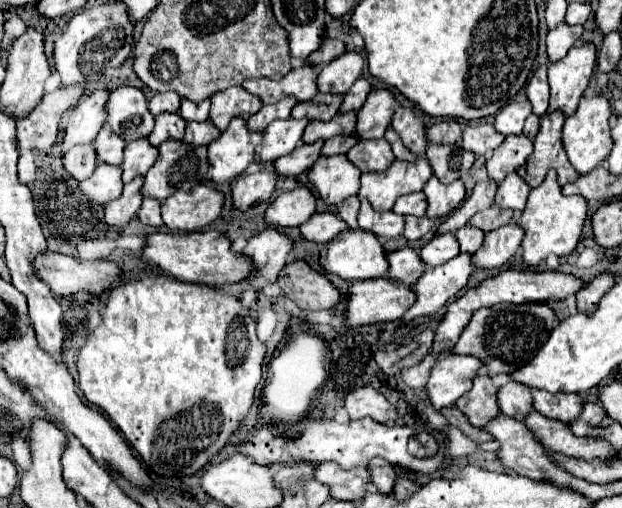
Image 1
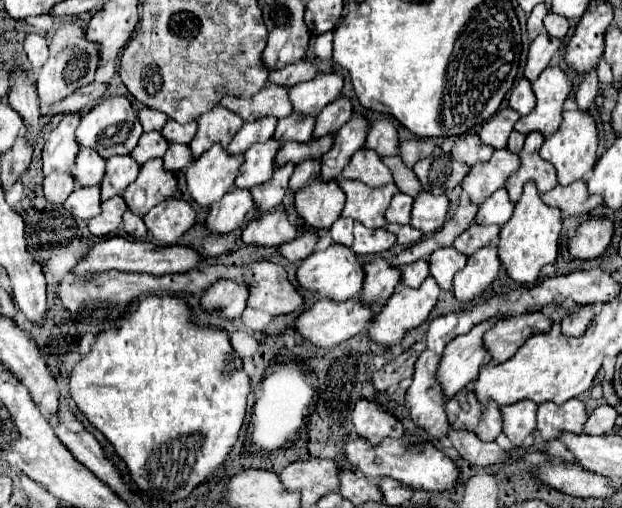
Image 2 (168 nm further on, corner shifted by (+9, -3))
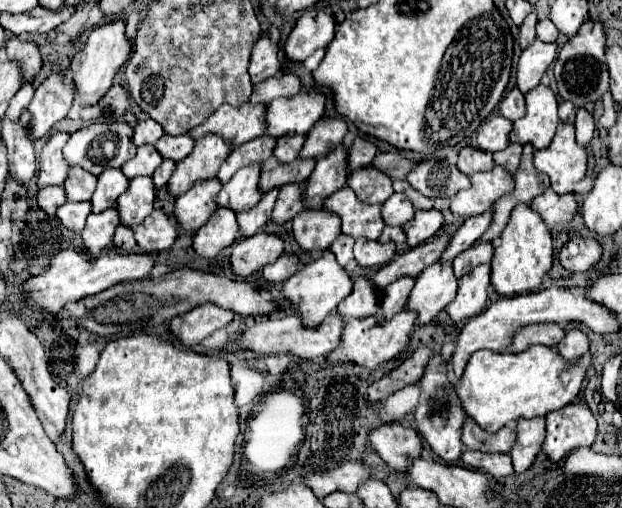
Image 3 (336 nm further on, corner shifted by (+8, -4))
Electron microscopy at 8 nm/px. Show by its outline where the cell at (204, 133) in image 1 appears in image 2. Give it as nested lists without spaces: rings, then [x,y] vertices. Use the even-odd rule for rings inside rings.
[[[171,144],[163,156],[163,168],[167,172],[177,172],[177,170],[185,170],[189,166],[189,146],[181,146],[181,144]]]

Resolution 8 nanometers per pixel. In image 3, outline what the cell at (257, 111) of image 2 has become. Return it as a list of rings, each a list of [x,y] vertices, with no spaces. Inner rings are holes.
[[[246,103],[242,107],[222,105],[212,113],[198,129],[192,129],[190,135],[194,139],[202,137],[202,133],[218,133],[226,137],[232,147],[238,147],[254,137],[260,137],[266,131],[266,105]]]

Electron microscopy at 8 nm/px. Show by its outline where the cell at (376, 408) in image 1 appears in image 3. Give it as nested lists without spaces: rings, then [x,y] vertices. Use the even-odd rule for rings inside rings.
[[[384,423],[368,431],[368,441],[376,453],[394,469],[408,471],[410,461],[422,451],[420,435],[400,423]]]

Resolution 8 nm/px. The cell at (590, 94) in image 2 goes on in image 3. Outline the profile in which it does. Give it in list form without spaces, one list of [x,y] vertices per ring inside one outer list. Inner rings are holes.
[[[580,107],[576,111],[576,141],[582,145],[588,145],[592,139],[592,133],[594,133],[594,119],[584,107]]]

